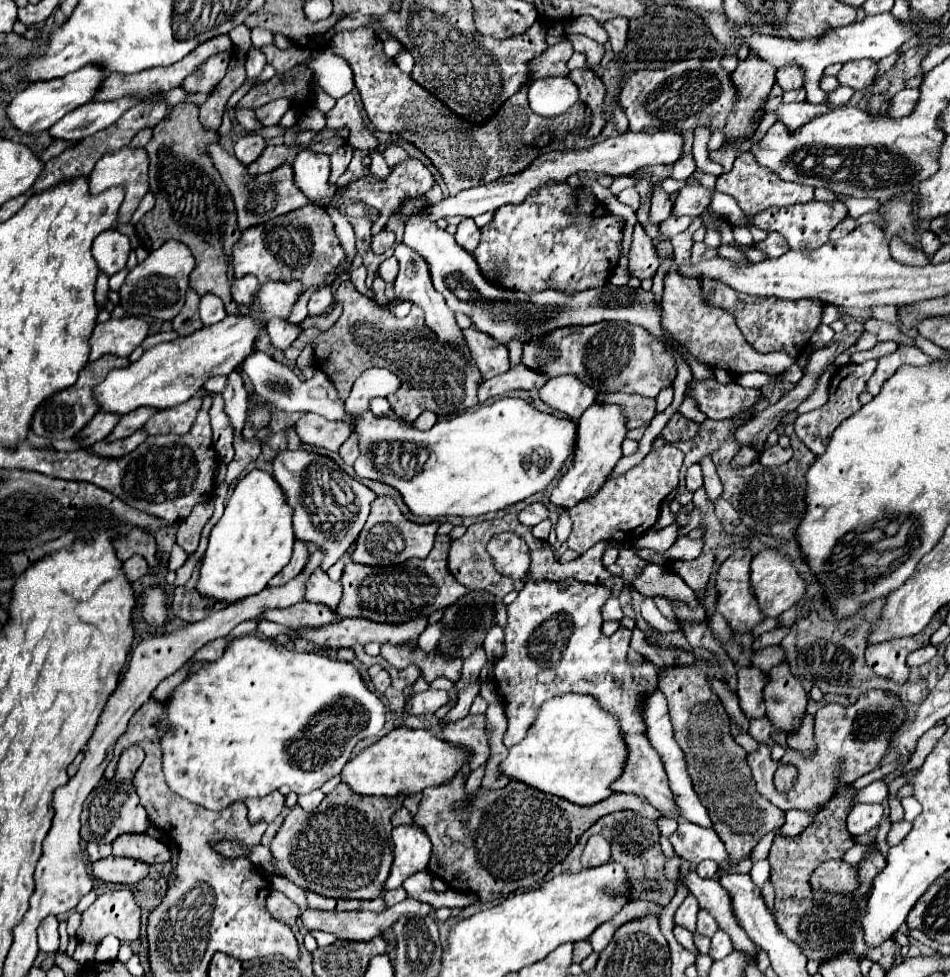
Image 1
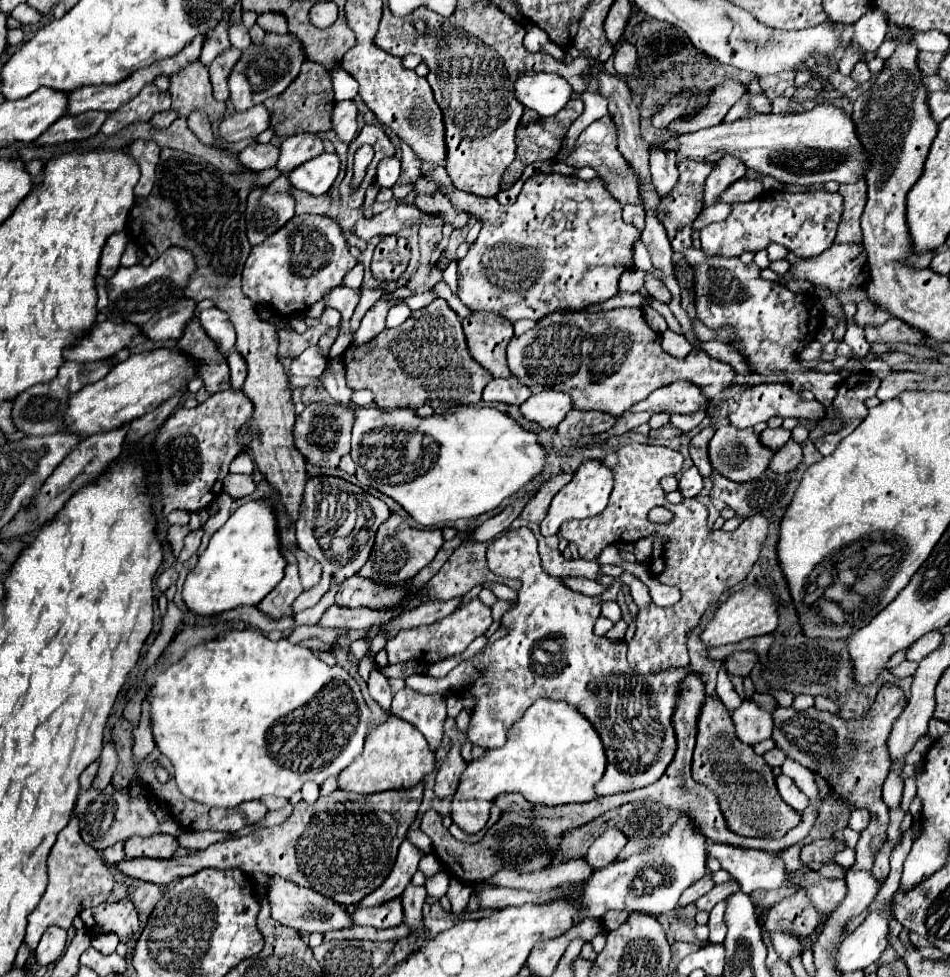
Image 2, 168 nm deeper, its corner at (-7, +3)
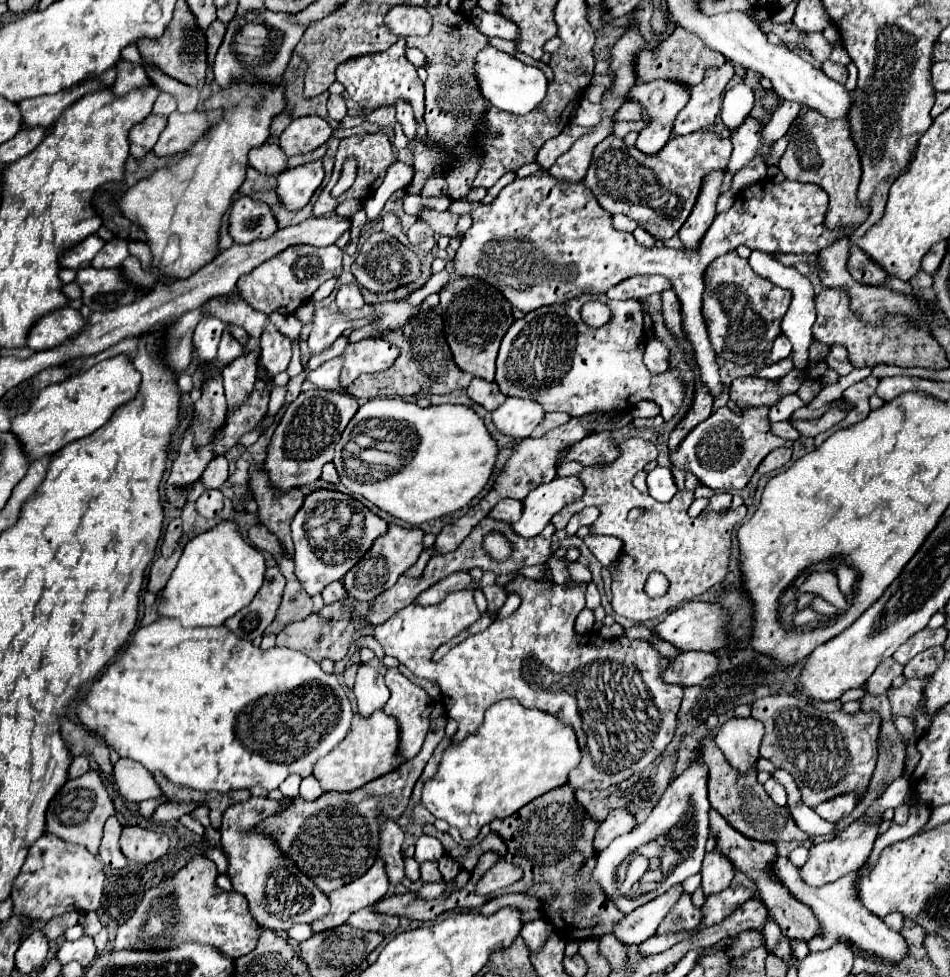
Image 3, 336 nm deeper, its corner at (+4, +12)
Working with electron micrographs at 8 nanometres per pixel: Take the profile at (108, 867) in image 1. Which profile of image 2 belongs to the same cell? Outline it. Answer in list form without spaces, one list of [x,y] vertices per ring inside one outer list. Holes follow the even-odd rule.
[[[423,781],[413,789],[383,791],[373,795],[355,795],[337,789],[313,805],[299,801],[293,807],[291,817],[277,827],[257,829],[249,835],[227,839],[183,857],[171,857],[165,861],[153,861],[147,857],[127,859],[115,867],[129,877],[155,885],[169,885],[175,879],[193,875],[207,867],[237,867],[245,873],[279,875],[341,905],[353,905],[353,901],[361,901],[365,893],[377,889],[377,885],[381,885],[381,881],[389,875],[397,849],[417,817],[421,797]]]

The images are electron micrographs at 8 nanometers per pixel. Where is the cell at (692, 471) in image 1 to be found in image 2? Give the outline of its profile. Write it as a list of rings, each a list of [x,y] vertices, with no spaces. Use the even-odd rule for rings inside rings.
[[[687,469],[687,471],[683,471],[681,473],[681,477],[679,477],[679,493],[685,497],[685,499],[689,499],[689,497],[697,497],[699,495],[699,491],[703,489],[703,479],[701,479],[701,475],[697,473],[697,469]]]

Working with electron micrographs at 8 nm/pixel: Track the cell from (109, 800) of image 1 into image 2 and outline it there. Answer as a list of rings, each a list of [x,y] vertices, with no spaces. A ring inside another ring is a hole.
[[[111,785],[107,789],[91,787],[91,789],[83,791],[79,795],[77,803],[75,803],[73,815],[79,819],[79,831],[81,831],[83,841],[89,843],[91,847],[95,847],[97,851],[103,851],[103,849],[115,845],[117,841],[127,841],[133,835],[151,837],[151,835],[163,833],[163,835],[179,837],[179,833],[181,833],[181,825],[173,817],[169,817],[167,821],[159,823],[157,817],[153,815],[153,811],[149,809],[149,801],[147,799],[143,799],[143,797],[133,799],[127,793],[117,791]]]

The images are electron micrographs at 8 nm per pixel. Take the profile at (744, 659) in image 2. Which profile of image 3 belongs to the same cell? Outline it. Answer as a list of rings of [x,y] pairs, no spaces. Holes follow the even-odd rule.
[[[682,652],[674,662],[670,662],[664,678],[670,684],[700,684],[706,678],[714,676],[720,658],[712,652]]]

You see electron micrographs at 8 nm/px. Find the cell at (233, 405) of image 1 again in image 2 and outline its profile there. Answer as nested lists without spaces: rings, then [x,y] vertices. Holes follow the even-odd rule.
[[[233,349],[227,355],[227,363],[229,363],[229,369],[231,369],[231,385],[233,385],[233,389],[241,389],[243,381],[247,377],[247,363],[245,363],[243,355]]]

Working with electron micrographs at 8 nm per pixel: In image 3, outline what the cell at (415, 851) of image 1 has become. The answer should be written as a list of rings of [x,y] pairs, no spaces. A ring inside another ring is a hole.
[[[378,858],[376,864],[362,878],[330,894],[332,908],[324,918],[312,922],[312,930],[322,932],[322,930],[330,930],[344,924],[352,912],[382,900],[386,892],[388,892],[386,864],[382,864],[382,858]]]

